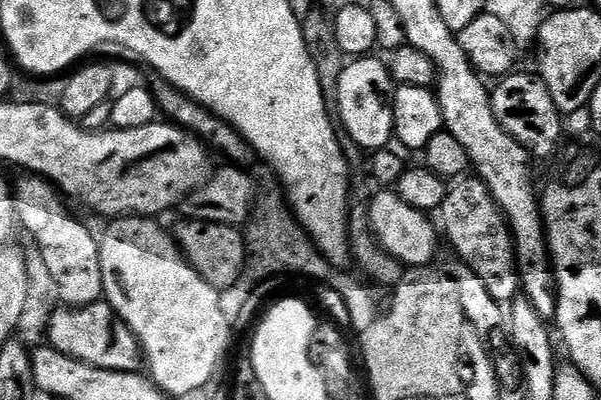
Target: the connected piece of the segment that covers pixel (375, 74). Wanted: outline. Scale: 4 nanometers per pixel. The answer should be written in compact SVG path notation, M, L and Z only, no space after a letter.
M357 57L346 62L343 77L339 77L339 110L346 131L361 149L374 153L388 148L394 138L393 93L395 84L389 68L377 57Z

